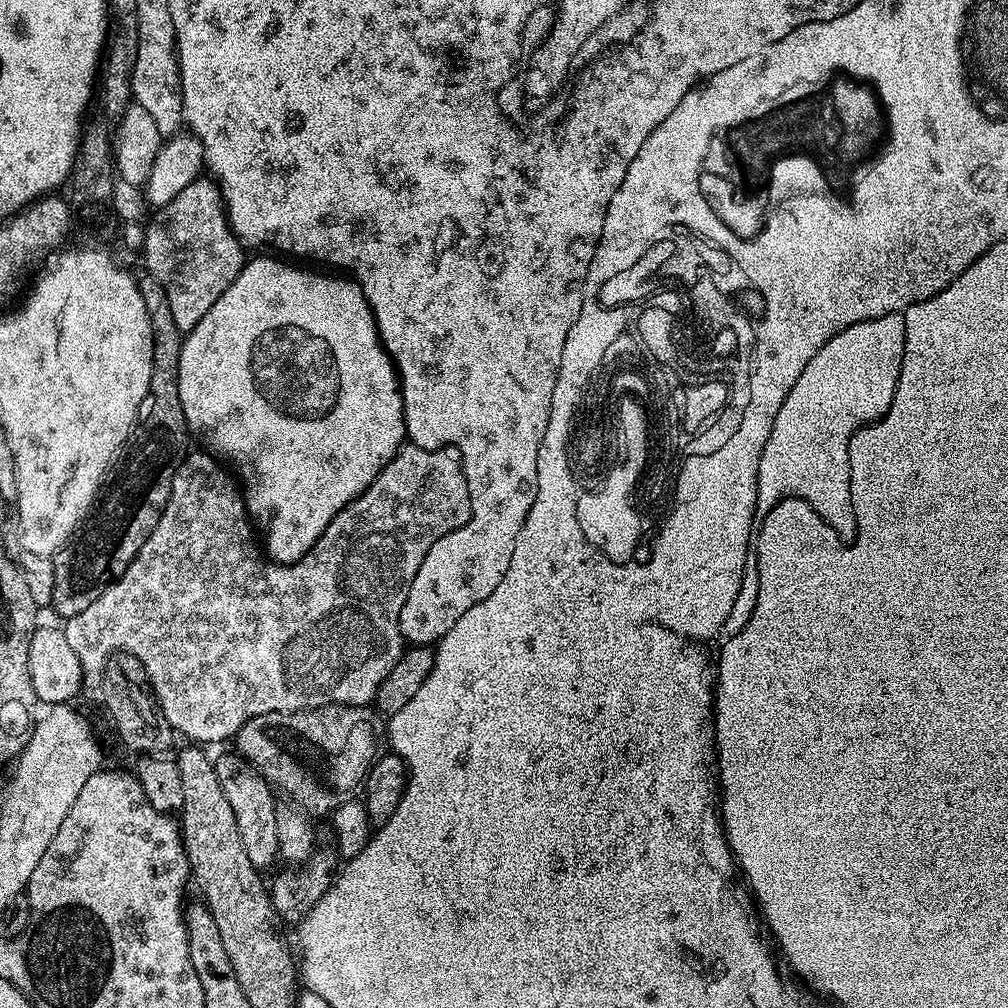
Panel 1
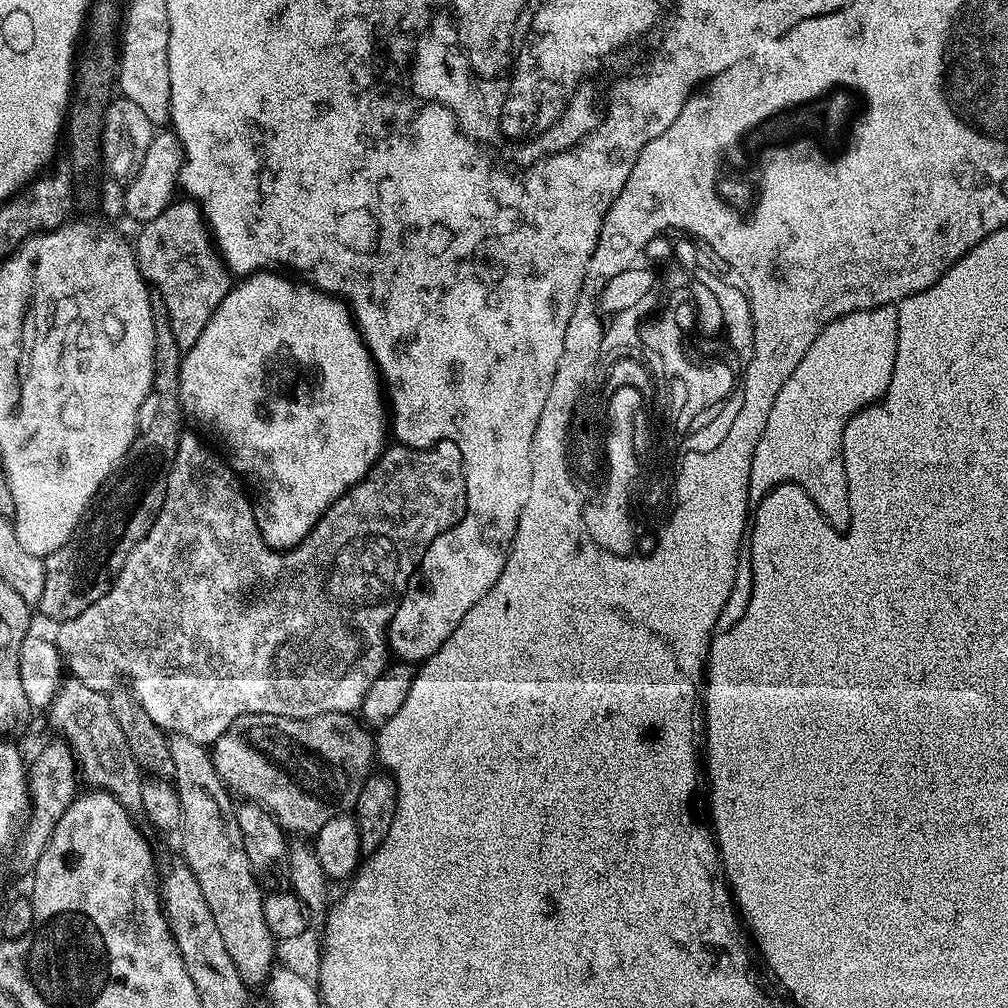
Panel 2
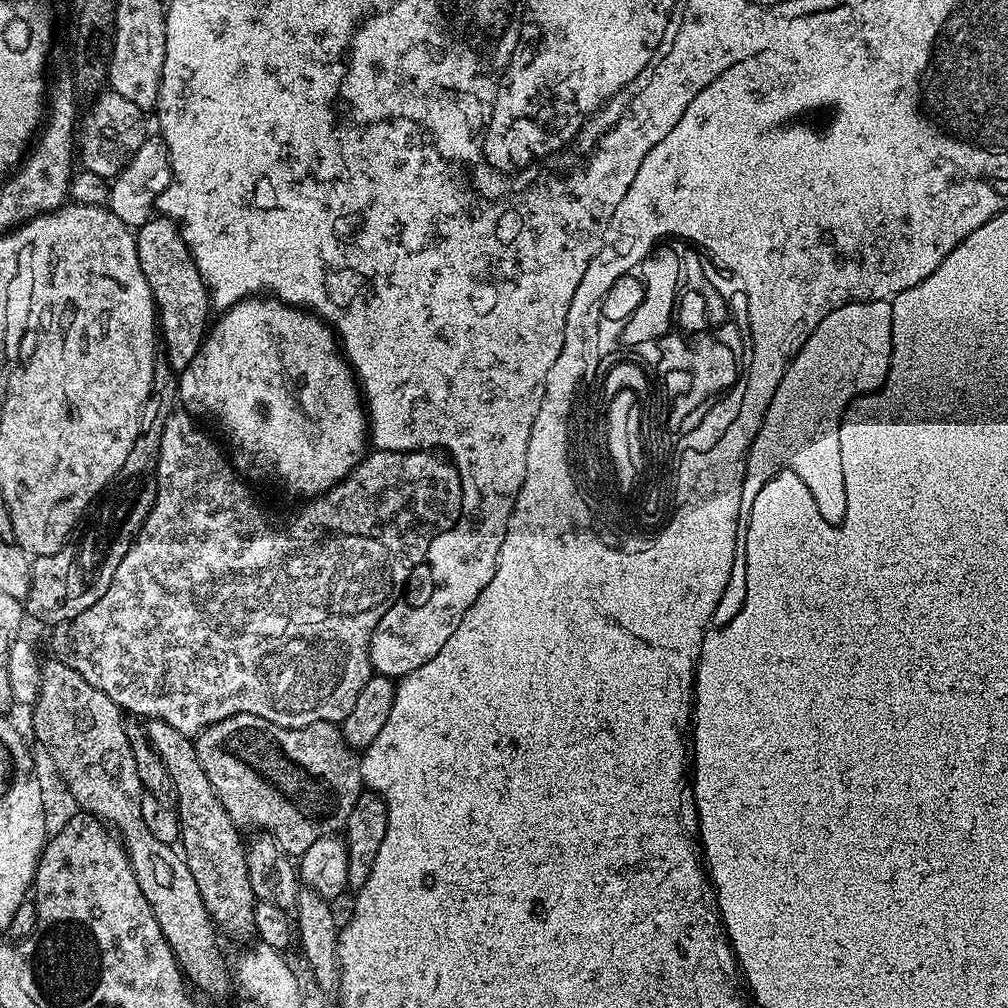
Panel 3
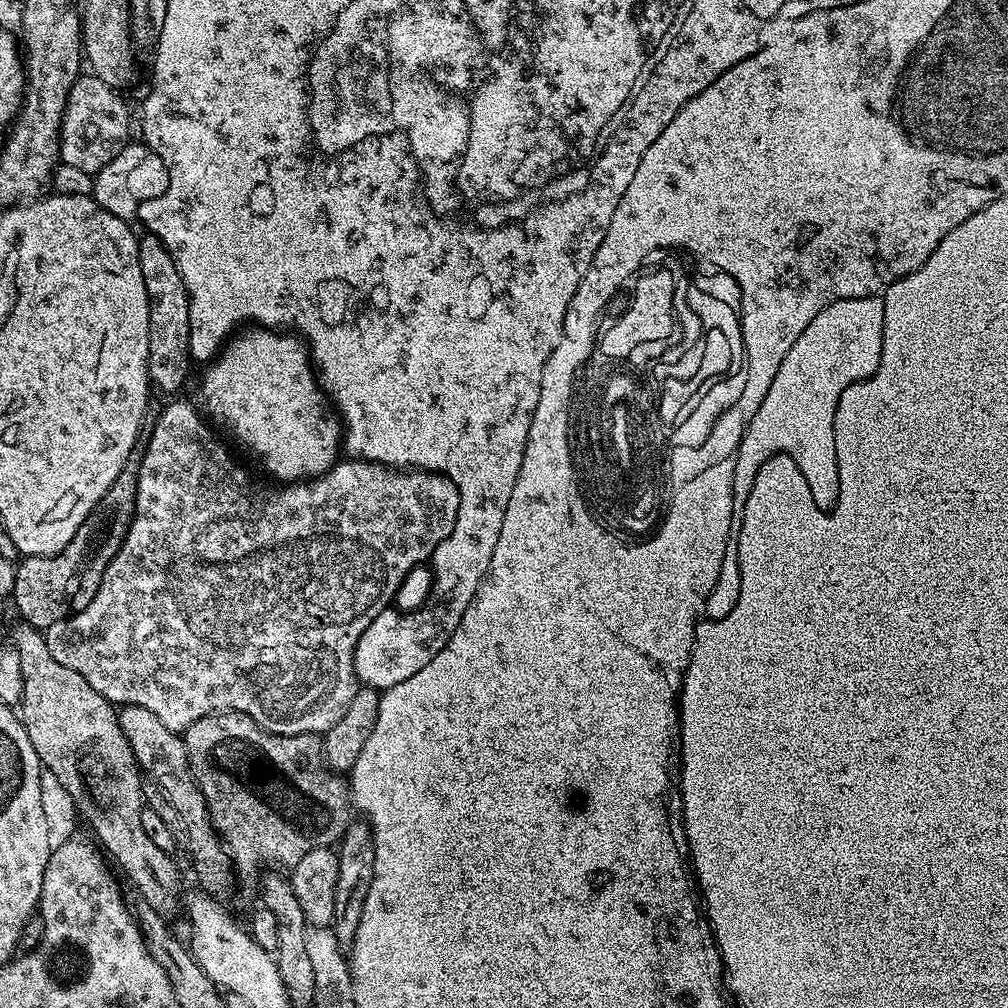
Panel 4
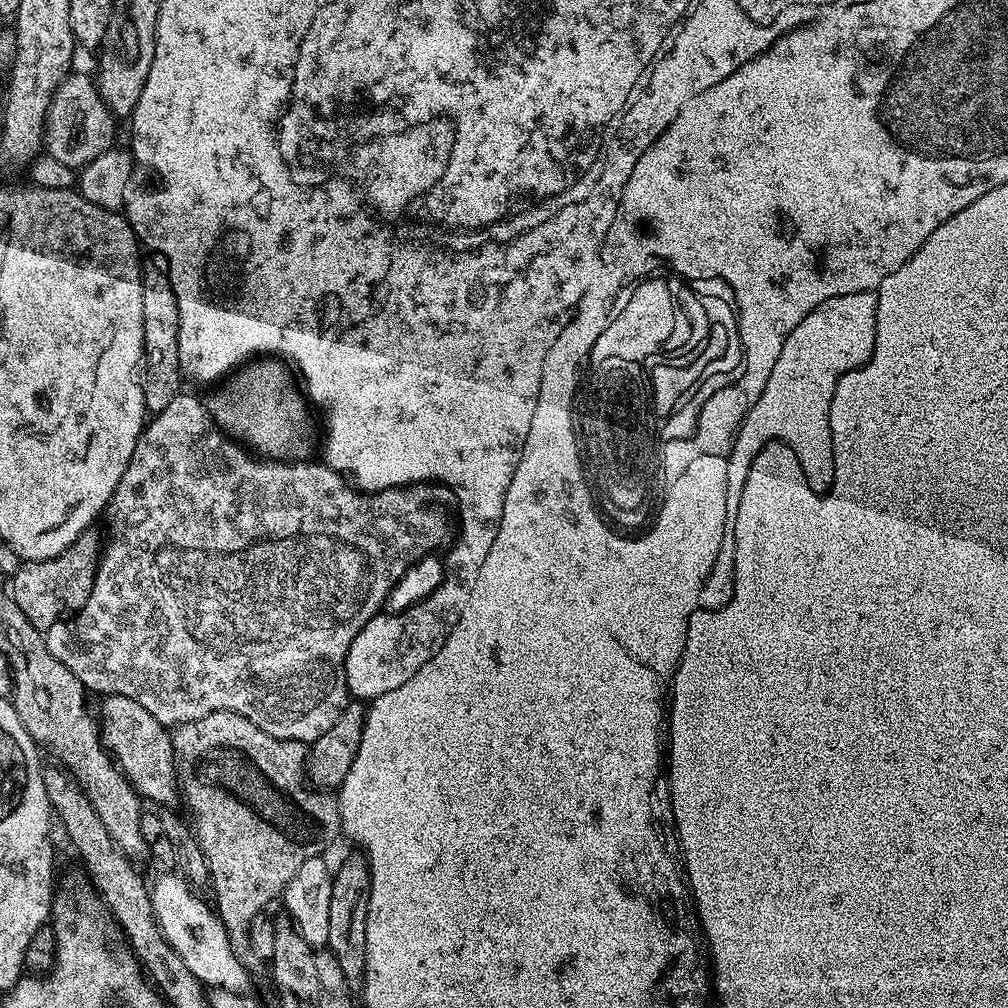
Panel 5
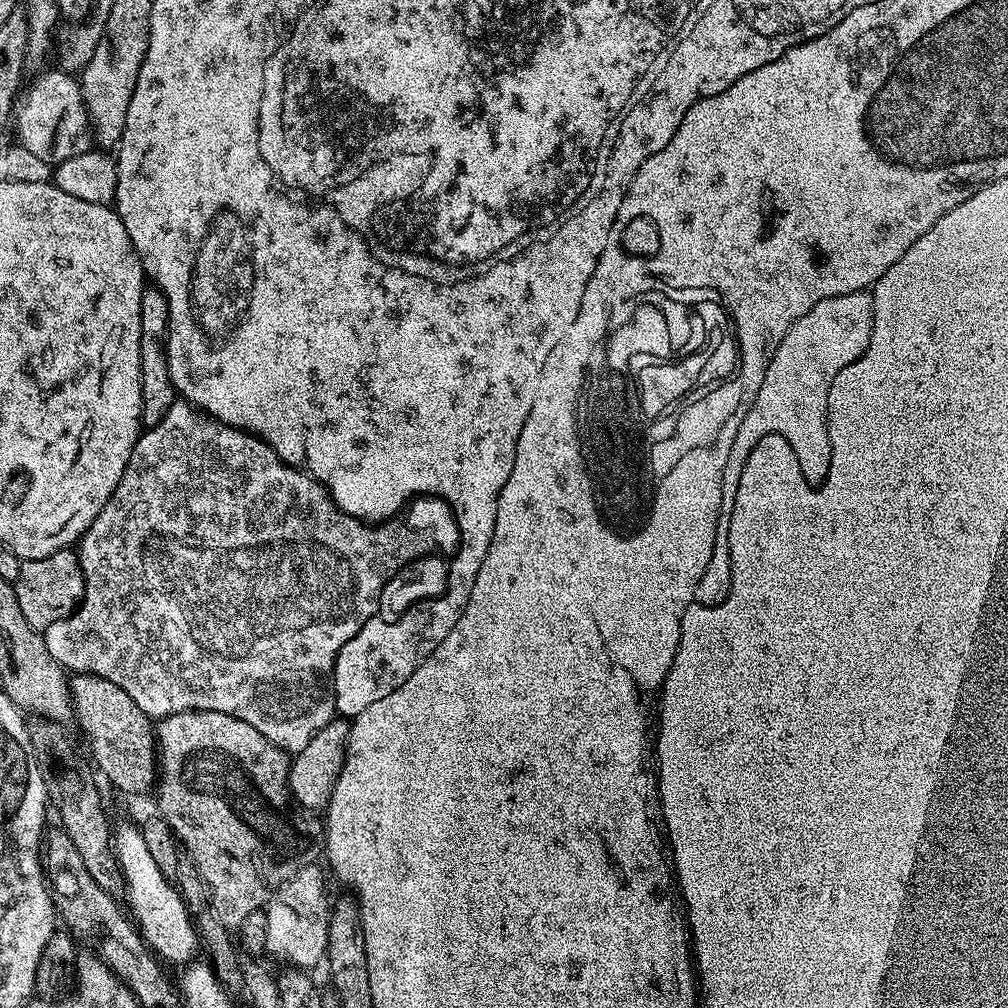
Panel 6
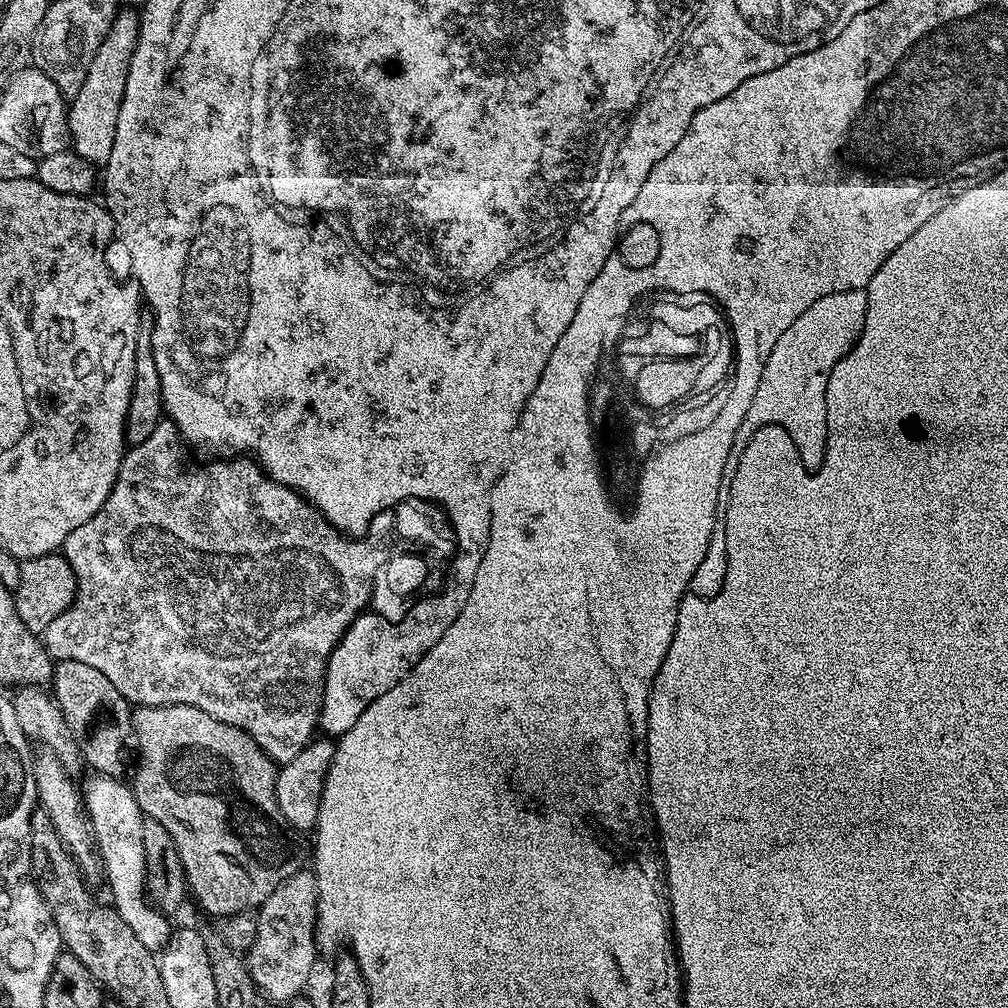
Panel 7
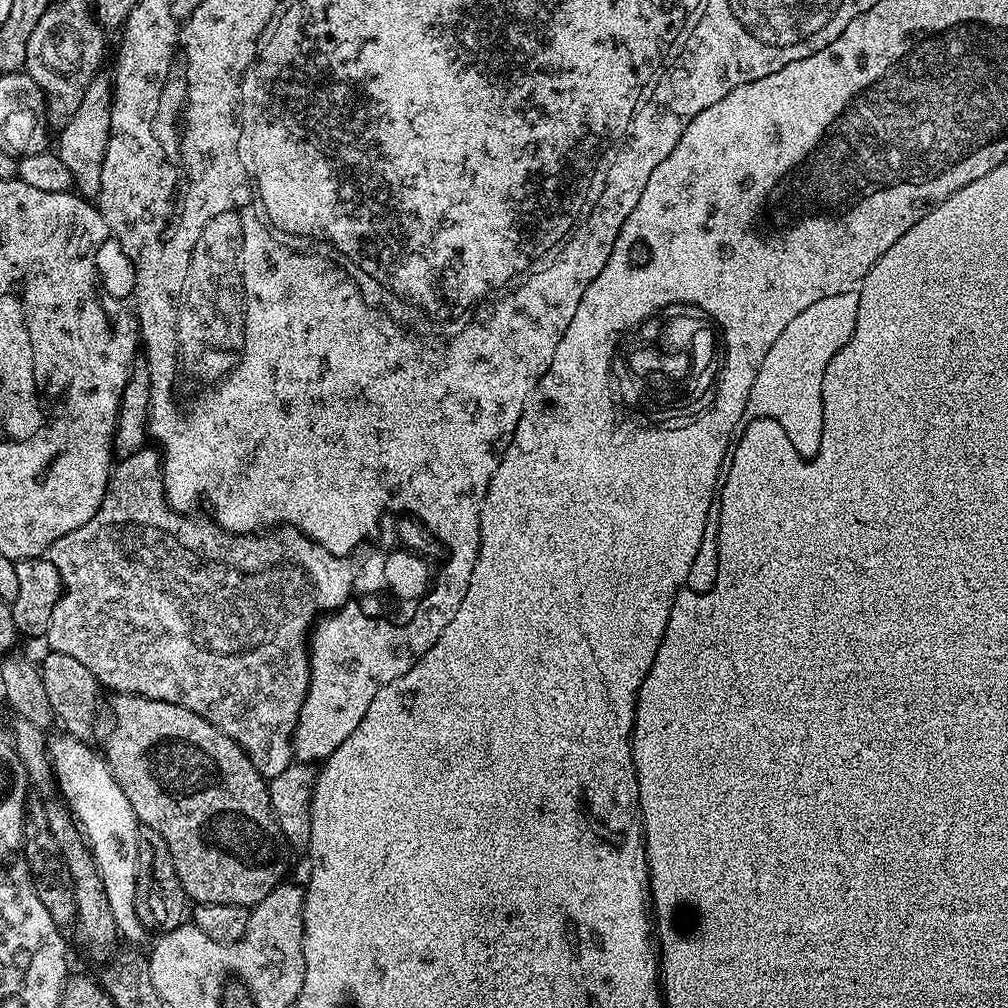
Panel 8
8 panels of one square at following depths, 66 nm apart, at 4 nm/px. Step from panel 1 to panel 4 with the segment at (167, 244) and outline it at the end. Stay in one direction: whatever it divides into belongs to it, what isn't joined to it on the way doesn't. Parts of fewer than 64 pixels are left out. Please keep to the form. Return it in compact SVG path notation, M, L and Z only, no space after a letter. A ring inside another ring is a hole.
M145 235L140 240L140 265L142 278L148 291L148 378L153 389L160 392L176 392L188 376L190 353L188 335L190 334L190 309L188 291L180 281L180 272L170 253L164 250L159 238Z

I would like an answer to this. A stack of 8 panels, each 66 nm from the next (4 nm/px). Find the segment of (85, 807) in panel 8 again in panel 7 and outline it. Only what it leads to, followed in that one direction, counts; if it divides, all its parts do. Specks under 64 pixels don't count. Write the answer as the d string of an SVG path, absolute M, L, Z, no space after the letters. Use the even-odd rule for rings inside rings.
M102 774L93 775L88 785L82 788L82 800L89 817L93 833L94 846L106 879L108 892L113 908L124 908L124 900L120 896L128 896L128 900L146 900L146 869L145 856L142 846L142 829L145 817L137 800L133 797L131 787L116 776ZM116 872L136 872L136 880L128 880L124 884L124 892L116 892L116 880L107 880L116 876Z

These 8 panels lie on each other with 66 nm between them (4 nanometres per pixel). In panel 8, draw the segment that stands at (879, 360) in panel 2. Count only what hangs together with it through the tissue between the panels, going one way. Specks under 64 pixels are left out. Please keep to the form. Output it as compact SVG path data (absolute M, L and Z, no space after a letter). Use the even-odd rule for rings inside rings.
M856 292L834 294L806 306L798 318L794 318L778 342L770 346L762 366L758 366L758 378L750 386L750 398L740 419L740 428L768 420L778 422L785 437L791 439L800 450L804 462L815 463L822 459L823 431L826 430L824 413L824 375L830 358L850 342L854 326L858 322L858 295Z

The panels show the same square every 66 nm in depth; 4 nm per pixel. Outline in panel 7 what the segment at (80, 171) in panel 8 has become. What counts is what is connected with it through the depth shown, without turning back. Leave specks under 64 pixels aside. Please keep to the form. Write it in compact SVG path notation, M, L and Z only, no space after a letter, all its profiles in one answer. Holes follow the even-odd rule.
M121 11L113 19L112 27L108 30L108 37L100 43L98 50L89 60L88 72L71 97L70 107L66 112L66 132L67 135L72 135L71 151L85 160L89 166L103 165L114 146L114 134L120 113L120 103L124 97L128 67L136 49L137 17L123 12Z

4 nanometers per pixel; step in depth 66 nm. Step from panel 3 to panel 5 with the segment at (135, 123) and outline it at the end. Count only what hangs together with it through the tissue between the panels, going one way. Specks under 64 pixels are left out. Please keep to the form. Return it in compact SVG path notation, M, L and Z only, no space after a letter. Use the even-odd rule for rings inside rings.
M79 70L73 71L60 83L60 89L54 94L48 107L48 123L44 125L43 147L47 155L58 159L60 163L73 170L79 170L89 164L98 154L113 147L116 136L116 124L113 114L104 105L96 81L91 75L83 76Z

